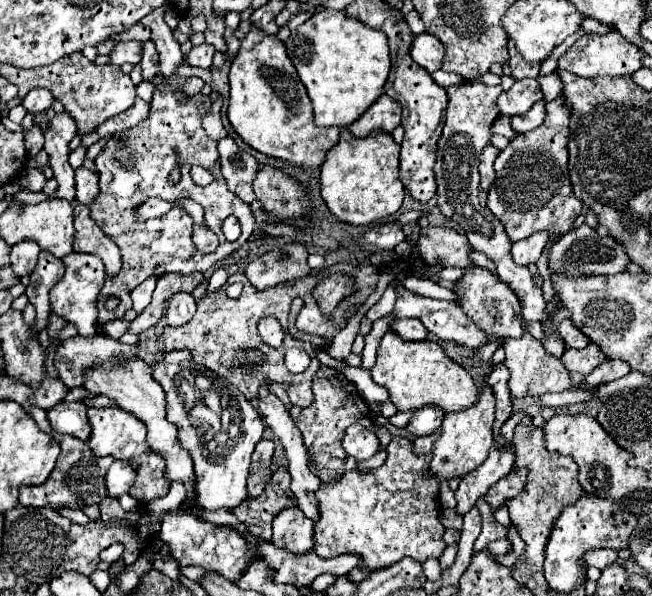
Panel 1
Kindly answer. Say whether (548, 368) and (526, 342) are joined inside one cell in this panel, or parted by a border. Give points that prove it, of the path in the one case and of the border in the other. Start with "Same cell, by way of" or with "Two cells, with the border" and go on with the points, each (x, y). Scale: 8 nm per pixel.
Same cell, by way of (533, 357)

